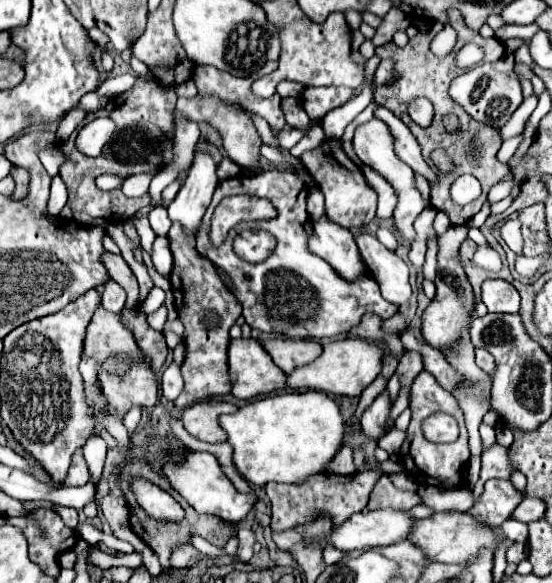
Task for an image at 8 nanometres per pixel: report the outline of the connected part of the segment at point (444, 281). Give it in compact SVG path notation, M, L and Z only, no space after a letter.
M461 225L461 227L449 227L449 231L445 235L441 235L437 241L439 243L437 277L435 277L437 293L435 293L433 301L429 303L429 307L423 311L421 335L427 345L431 345L439 351L447 351L449 347L453 347L461 339L461 333L469 331L469 325L471 325L471 311L475 307L475 297L473 297L471 283L467 279L467 273L457 257L459 247L465 239L467 239L467 227Z

